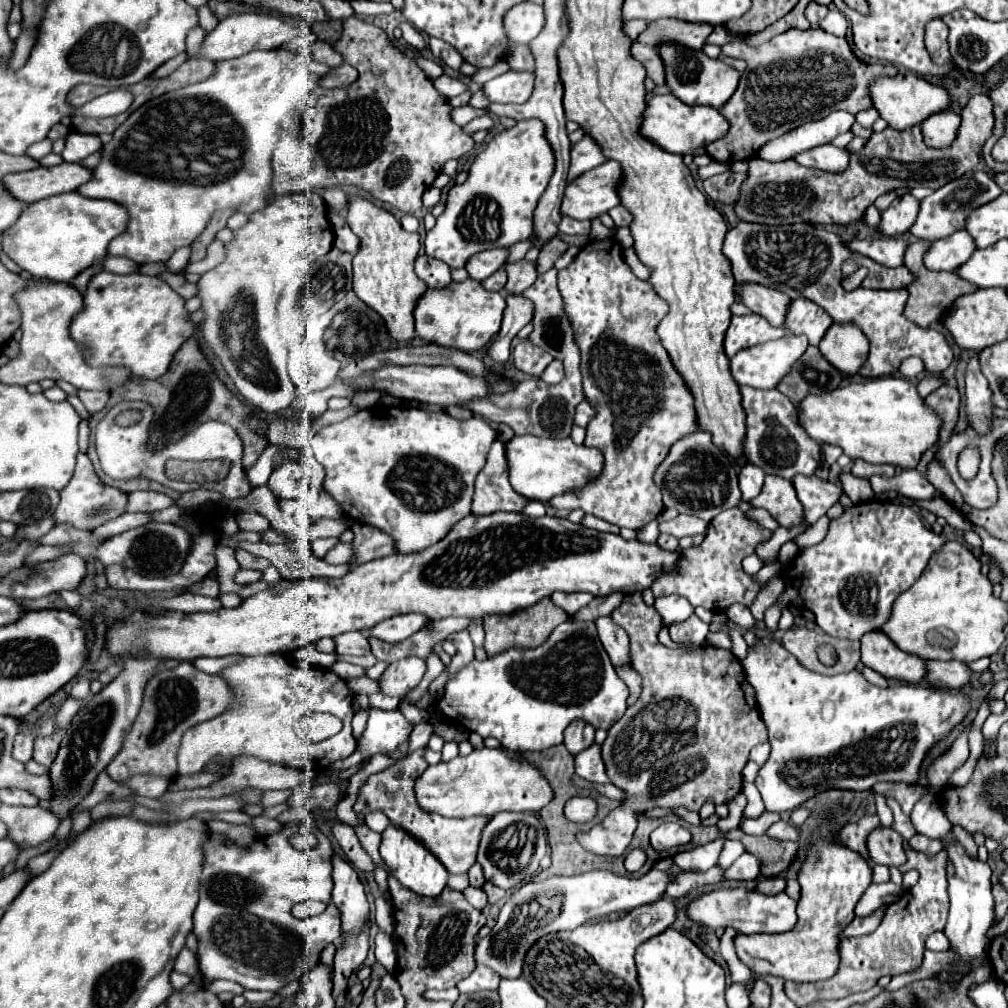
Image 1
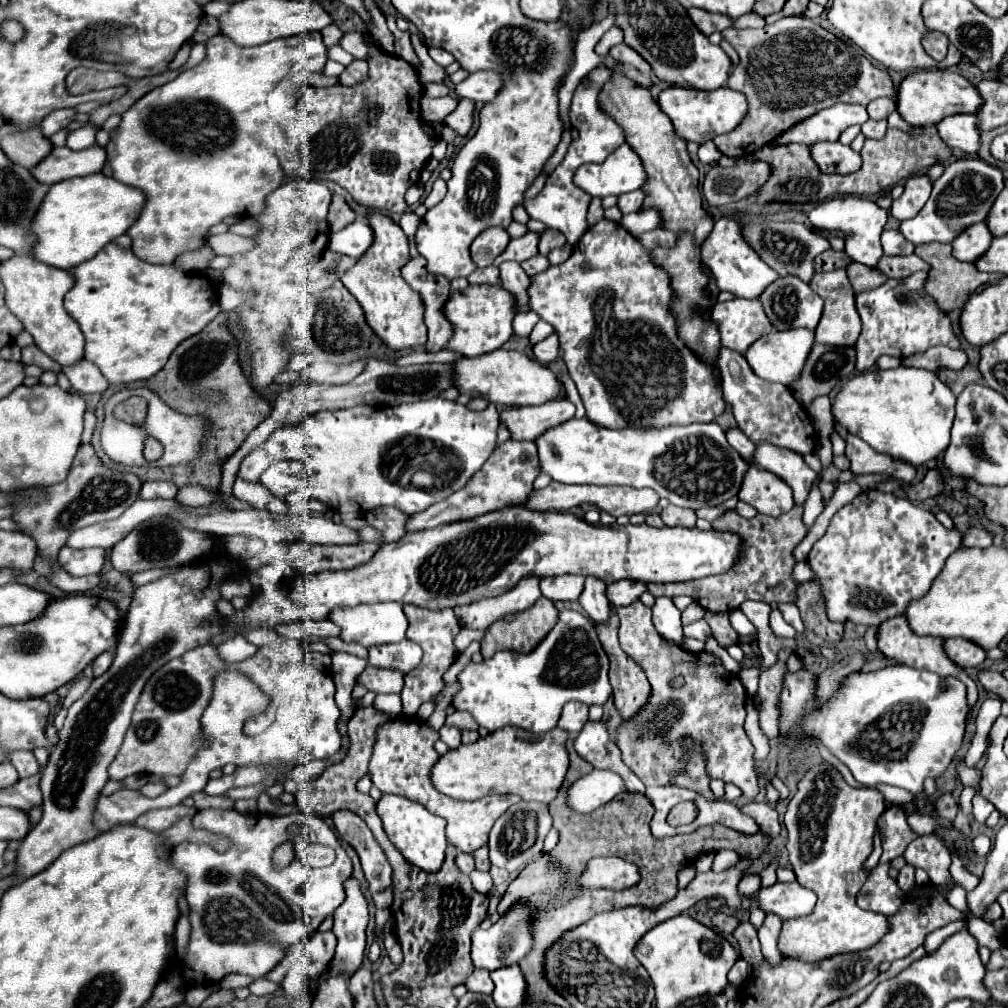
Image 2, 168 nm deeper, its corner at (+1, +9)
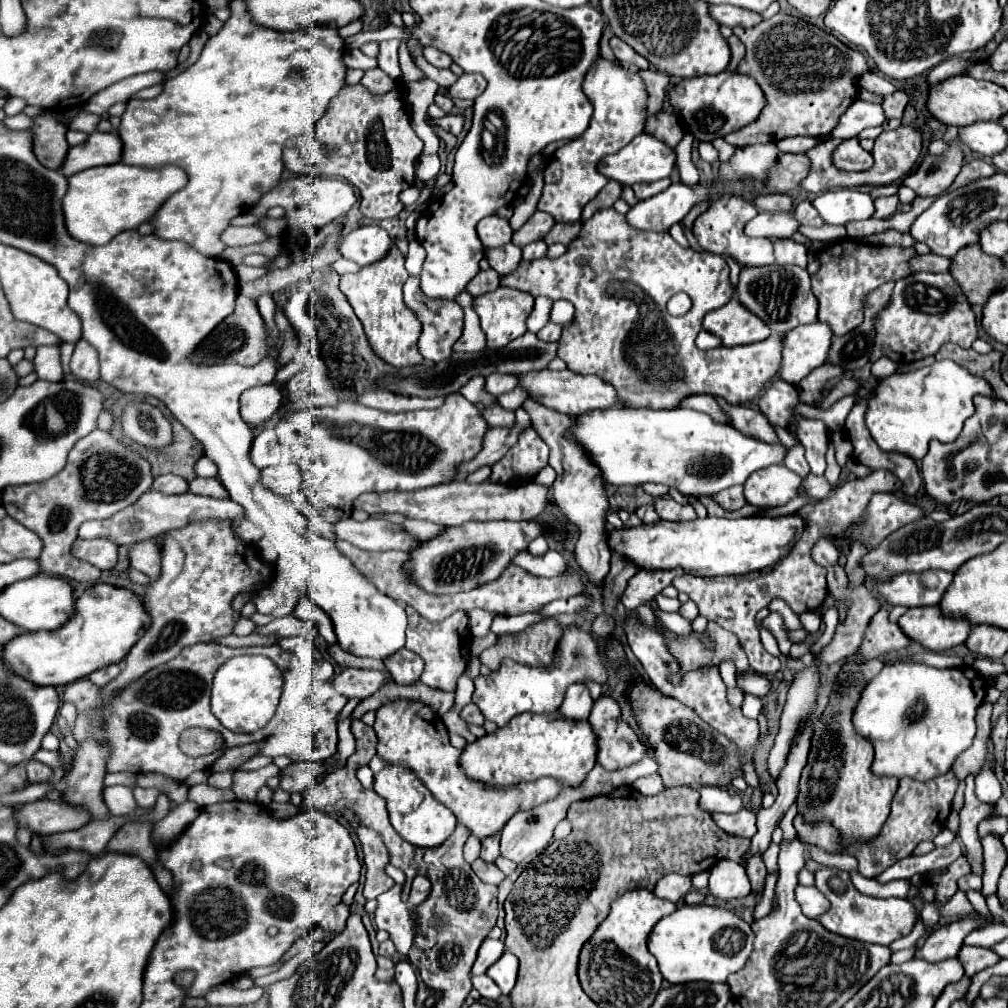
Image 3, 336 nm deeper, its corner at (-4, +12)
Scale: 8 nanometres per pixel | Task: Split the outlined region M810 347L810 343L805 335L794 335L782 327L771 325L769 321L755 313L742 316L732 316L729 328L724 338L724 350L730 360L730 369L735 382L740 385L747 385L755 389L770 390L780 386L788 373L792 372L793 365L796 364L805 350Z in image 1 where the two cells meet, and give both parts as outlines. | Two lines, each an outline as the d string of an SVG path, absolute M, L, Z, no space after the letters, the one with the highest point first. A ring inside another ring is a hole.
M755 313L732 316L724 338L724 350L731 360L742 349L782 339L786 332L783 326L771 325L764 317Z
M787 331L782 339L761 343L737 352L736 356L730 360L731 374L739 386L747 385L761 390L775 389L780 386L784 377L792 372L793 365L800 360L808 347L810 343L805 335L794 335Z

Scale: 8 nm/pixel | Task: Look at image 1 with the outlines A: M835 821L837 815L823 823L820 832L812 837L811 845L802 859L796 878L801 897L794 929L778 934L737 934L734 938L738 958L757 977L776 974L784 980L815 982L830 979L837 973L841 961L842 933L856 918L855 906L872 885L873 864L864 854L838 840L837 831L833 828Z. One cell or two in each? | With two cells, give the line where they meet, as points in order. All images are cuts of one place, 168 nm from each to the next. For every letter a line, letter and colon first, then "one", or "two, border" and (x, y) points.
A: one

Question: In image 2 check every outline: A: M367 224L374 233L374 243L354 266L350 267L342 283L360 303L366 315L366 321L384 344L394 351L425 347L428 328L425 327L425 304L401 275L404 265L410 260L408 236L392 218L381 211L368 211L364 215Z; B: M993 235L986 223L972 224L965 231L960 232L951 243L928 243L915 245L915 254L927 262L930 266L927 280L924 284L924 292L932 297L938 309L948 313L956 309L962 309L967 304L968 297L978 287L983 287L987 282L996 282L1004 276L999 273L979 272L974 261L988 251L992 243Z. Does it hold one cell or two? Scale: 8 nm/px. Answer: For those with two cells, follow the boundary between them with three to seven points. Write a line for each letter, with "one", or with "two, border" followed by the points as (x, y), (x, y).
A: one
B: two, border (951, 243), (951, 254), (953, 256), (962, 261), (972, 263)

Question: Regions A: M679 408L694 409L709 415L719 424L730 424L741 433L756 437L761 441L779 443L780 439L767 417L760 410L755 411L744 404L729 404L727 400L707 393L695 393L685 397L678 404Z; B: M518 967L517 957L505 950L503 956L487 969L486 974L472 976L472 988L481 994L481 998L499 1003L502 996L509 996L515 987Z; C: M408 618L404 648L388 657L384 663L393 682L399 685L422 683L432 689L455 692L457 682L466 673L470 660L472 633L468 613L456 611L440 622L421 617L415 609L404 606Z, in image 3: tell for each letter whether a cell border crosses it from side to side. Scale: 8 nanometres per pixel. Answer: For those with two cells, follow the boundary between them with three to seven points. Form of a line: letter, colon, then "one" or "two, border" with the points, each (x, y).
A: two, border (714, 396), (715, 402), (727, 415), (730, 423)
B: two, border (485, 974), (497, 986), (502, 995)
C: two, border (404, 648), (414, 652), (423, 662), (420, 681)

